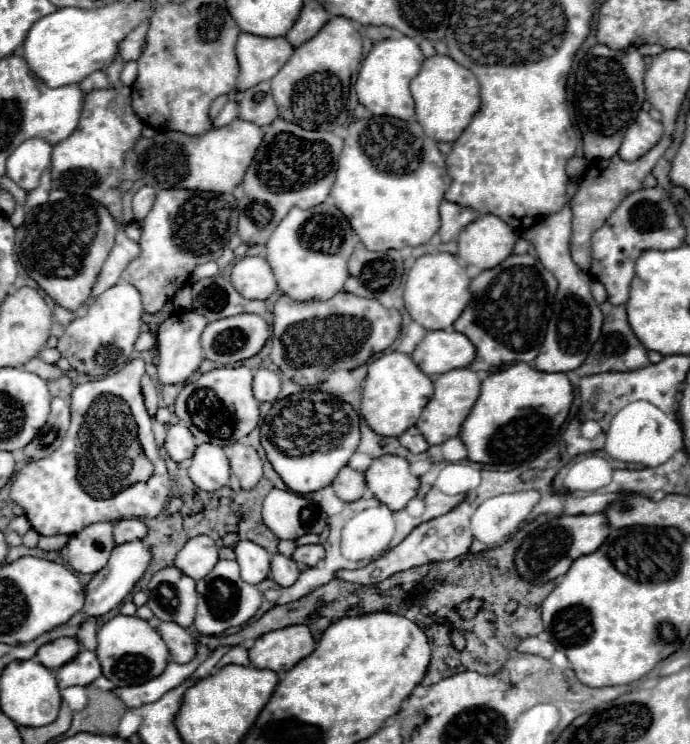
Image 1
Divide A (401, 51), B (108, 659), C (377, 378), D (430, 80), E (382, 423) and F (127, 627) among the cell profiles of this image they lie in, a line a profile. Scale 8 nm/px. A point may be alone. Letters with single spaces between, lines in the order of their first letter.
A
B F
C E
D

